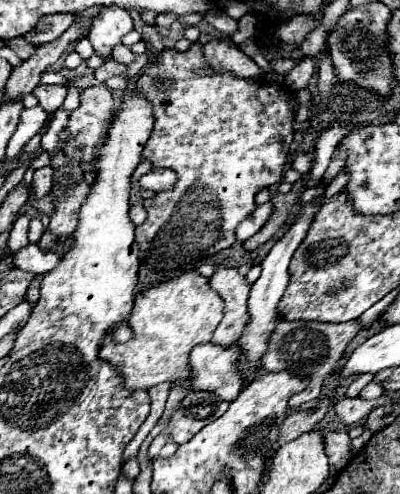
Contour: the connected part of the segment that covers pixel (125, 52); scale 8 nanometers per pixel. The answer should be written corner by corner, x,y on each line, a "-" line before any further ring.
117,45
115,49
113,49
113,53
111,53
117,61
121,61
121,63
125,63
125,65
129,65
131,61
135,61
135,53
131,53
131,49
129,47
125,47
125,45

